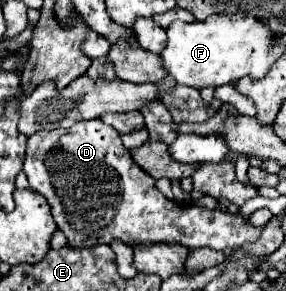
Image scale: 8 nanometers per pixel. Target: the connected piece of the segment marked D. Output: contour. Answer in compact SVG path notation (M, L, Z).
M101 119L79 121L71 129L37 131L27 139L23 171L29 179L29 187L41 193L51 205L53 219L65 233L71 247L91 247L121 239L131 247L143 243L179 243L187 245L189 249L209 247L215 251L225 251L235 249L247 241L255 241L261 233L261 227L249 225L241 215L231 215L227 211L209 211L187 203L181 205L161 195L155 187L155 179L139 169L139 165L131 159L129 149L119 139L119 133L113 127L107 127Z

